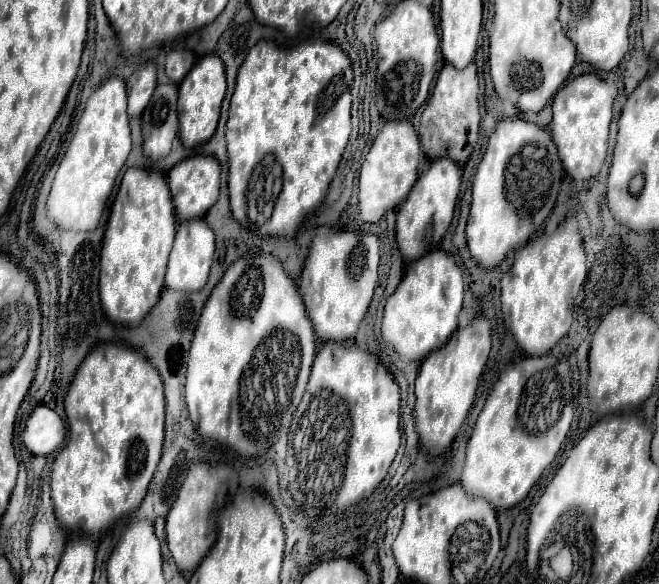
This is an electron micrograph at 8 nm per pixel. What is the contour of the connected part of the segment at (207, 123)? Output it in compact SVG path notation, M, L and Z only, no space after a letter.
M218 55L202 57L180 83L180 93L178 93L180 133L178 135L184 147L202 145L214 135L218 119L220 119L220 107L222 107L224 95L226 95L226 75L224 75L222 59Z

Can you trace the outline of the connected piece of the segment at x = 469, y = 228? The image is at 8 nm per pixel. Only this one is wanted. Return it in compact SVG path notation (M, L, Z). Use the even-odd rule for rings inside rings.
M504 119L498 123L496 131L492 133L488 141L488 149L476 169L474 185L472 185L472 205L470 205L470 217L466 225L466 241L470 255L486 269L498 267L506 255L530 239L530 235L536 233L548 219L558 187L562 181L562 163L556 153L556 145L550 137L550 133L534 123L528 123L524 119Z

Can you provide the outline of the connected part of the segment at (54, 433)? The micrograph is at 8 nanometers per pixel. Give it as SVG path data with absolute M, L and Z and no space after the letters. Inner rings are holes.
M38 405L24 427L24 445L34 453L34 455L50 455L66 439L66 427L60 415L46 407Z

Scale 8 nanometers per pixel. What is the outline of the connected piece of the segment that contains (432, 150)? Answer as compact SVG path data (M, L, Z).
M470 63L466 69L458 71L452 65L444 65L438 75L432 97L424 105L420 119L420 143L430 159L450 157L458 165L464 165L474 151L478 141L480 125L480 105L478 105L478 73L476 65Z

